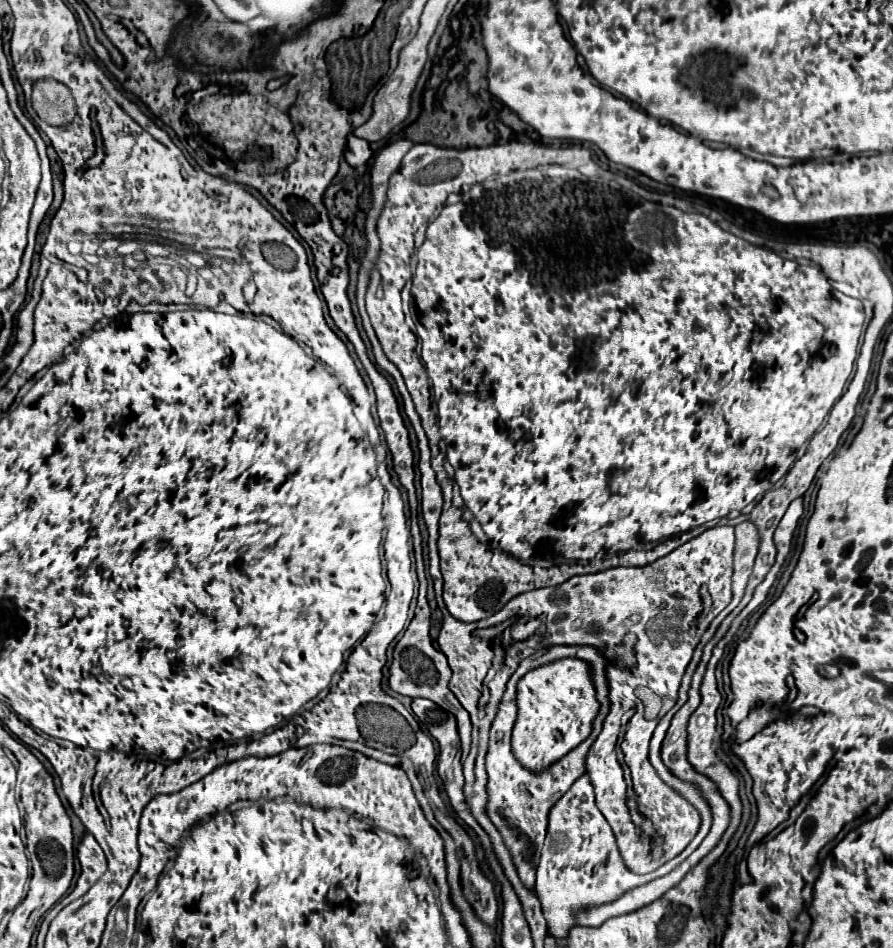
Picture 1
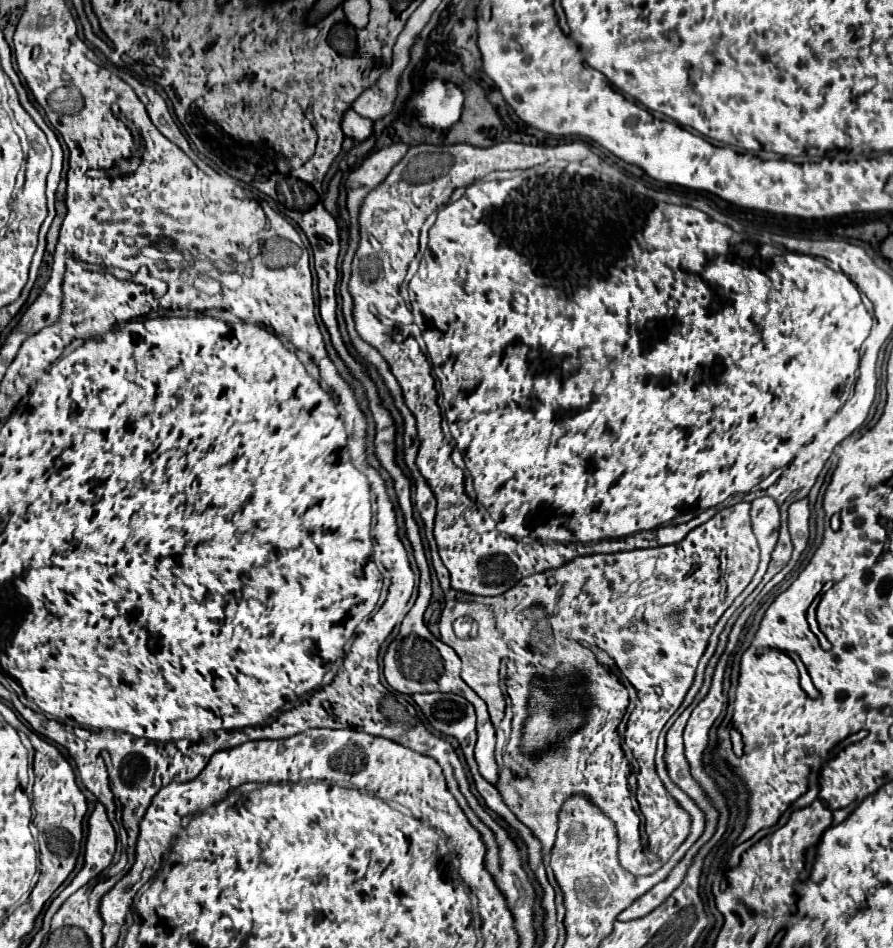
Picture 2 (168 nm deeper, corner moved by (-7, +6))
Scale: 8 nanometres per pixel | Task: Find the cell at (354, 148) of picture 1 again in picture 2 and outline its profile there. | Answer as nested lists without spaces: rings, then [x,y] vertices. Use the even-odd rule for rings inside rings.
[[[350,110],[350,114],[346,114],[346,118],[342,120],[342,130],[354,142],[364,142],[374,134],[374,124],[368,122],[366,118],[354,114],[354,110]]]

